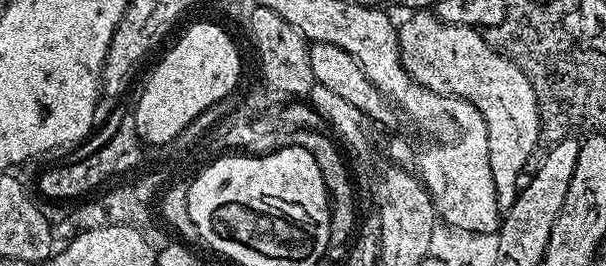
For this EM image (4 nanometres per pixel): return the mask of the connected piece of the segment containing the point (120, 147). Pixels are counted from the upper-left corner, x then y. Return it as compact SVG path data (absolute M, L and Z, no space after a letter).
M126 113L126 116L118 123L118 128L106 139L103 147L95 149L91 155L78 159L75 163L66 163L63 167L50 167L38 179L38 187L46 199L74 199L81 200L91 193L97 192L101 183L109 184L113 175L122 175L130 171L142 159L144 144L136 133L133 114Z

